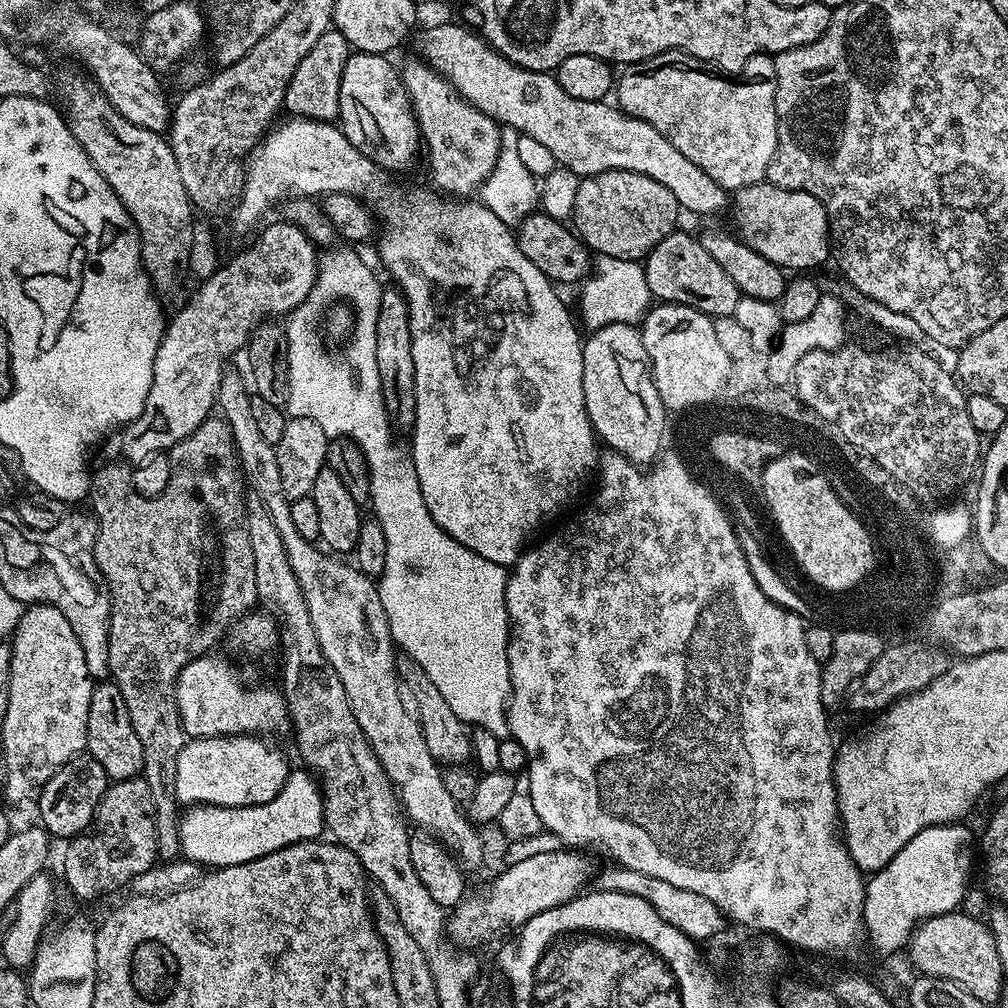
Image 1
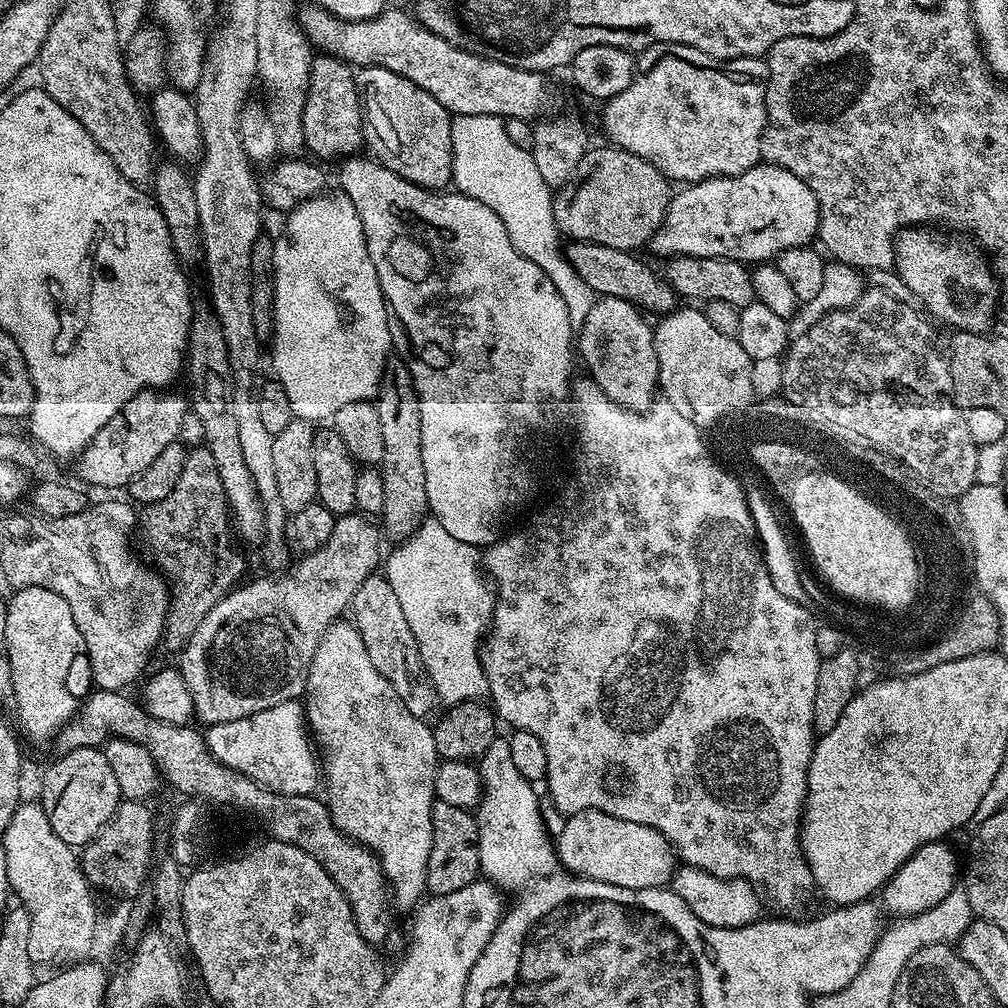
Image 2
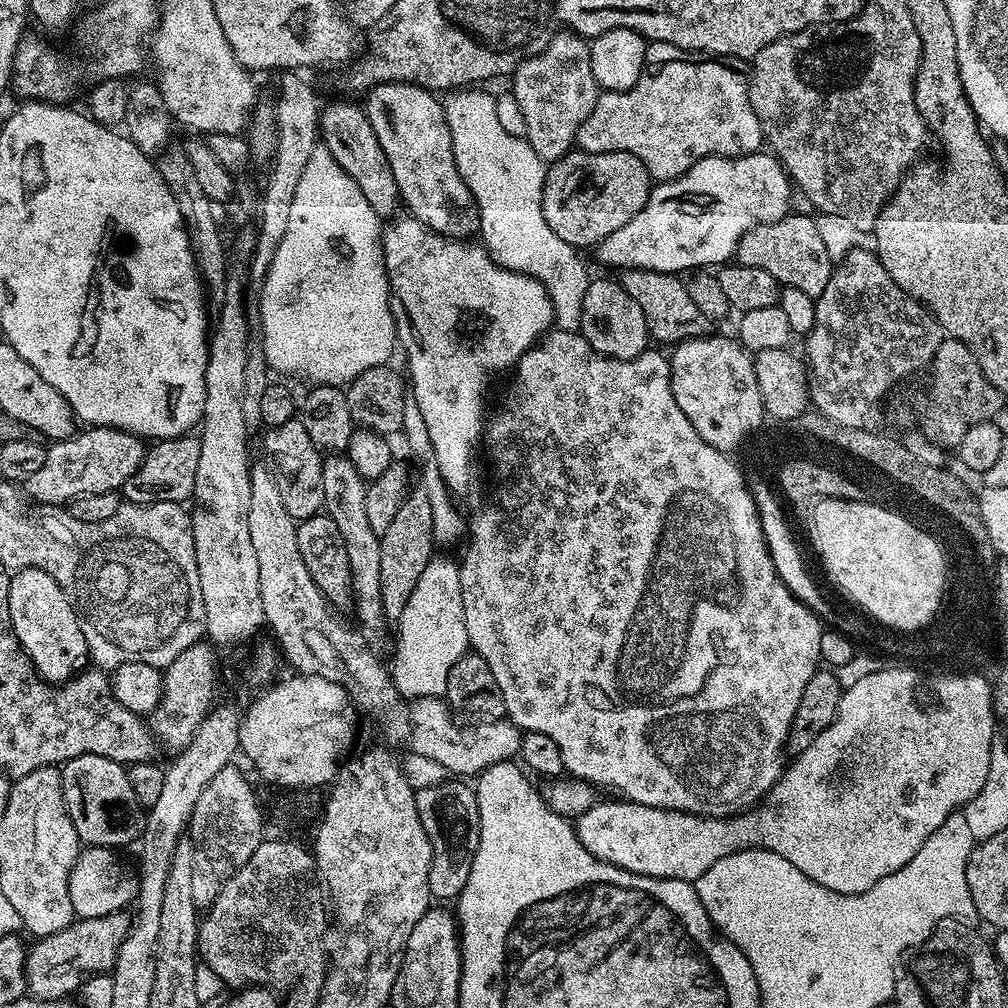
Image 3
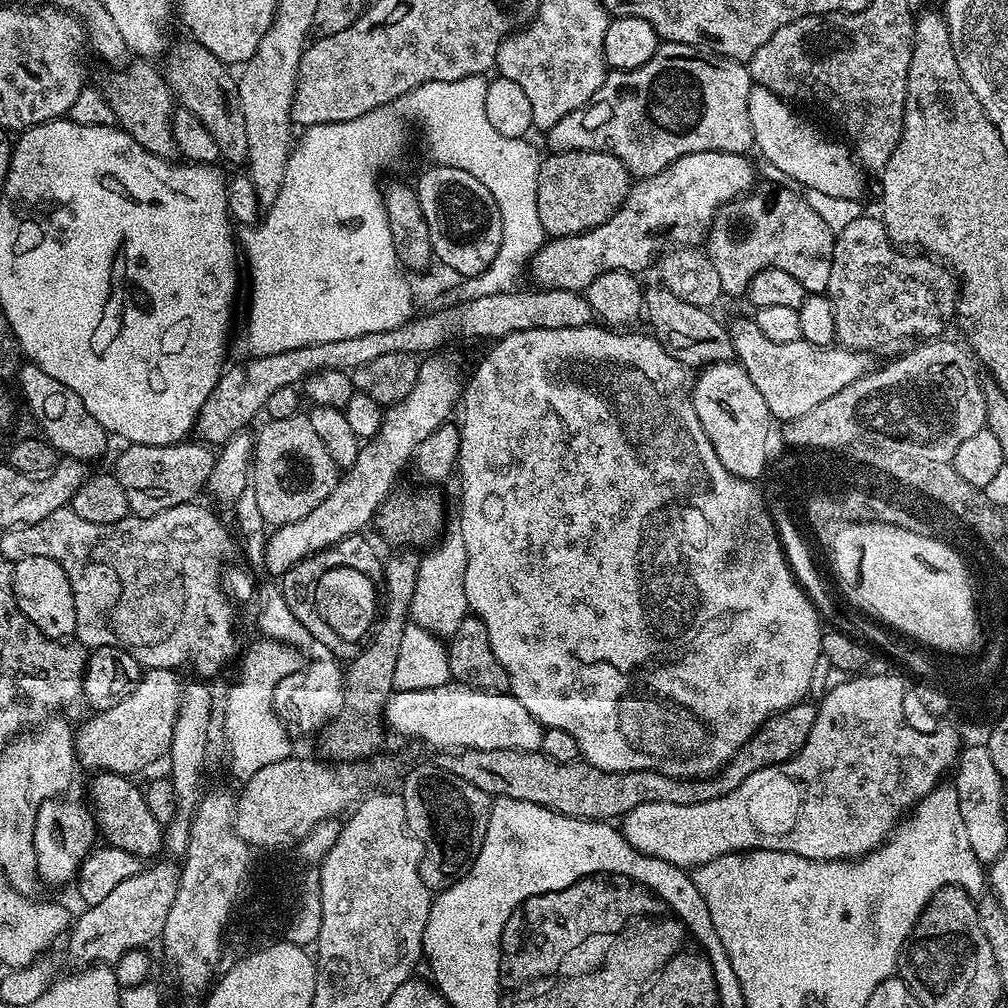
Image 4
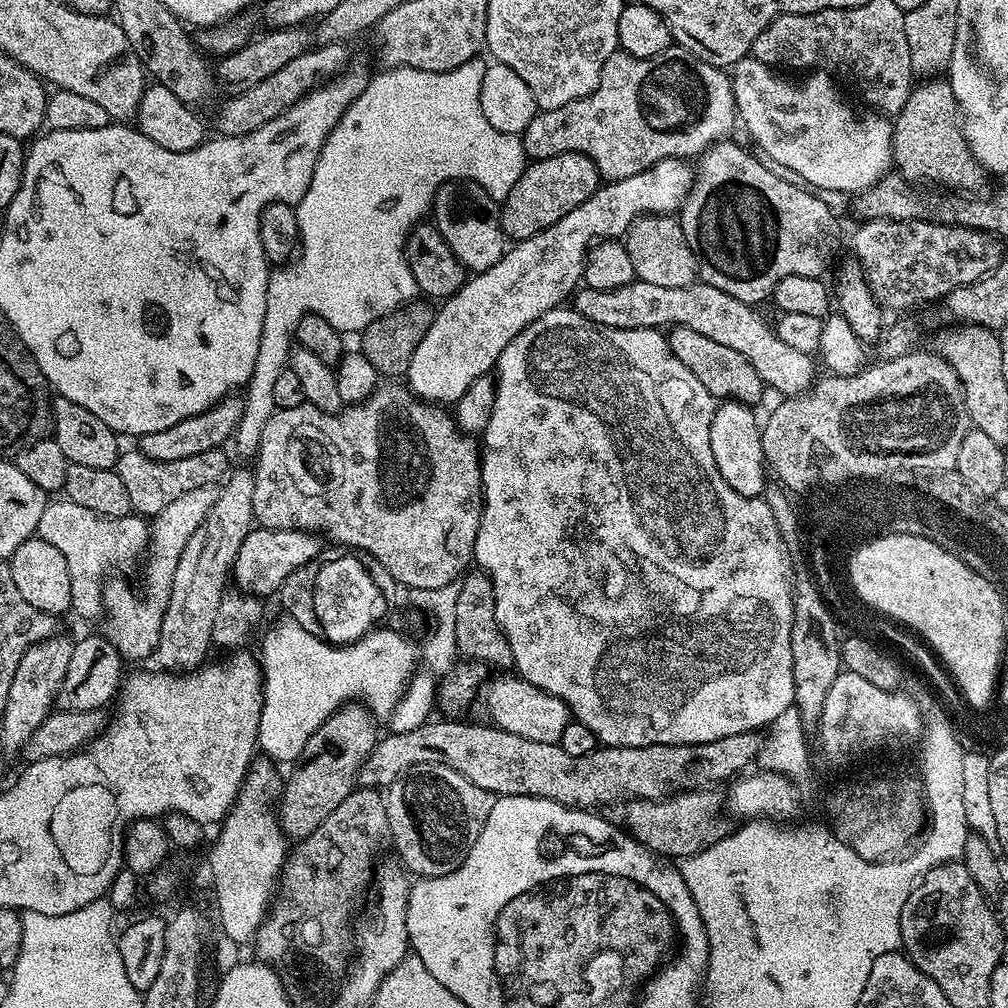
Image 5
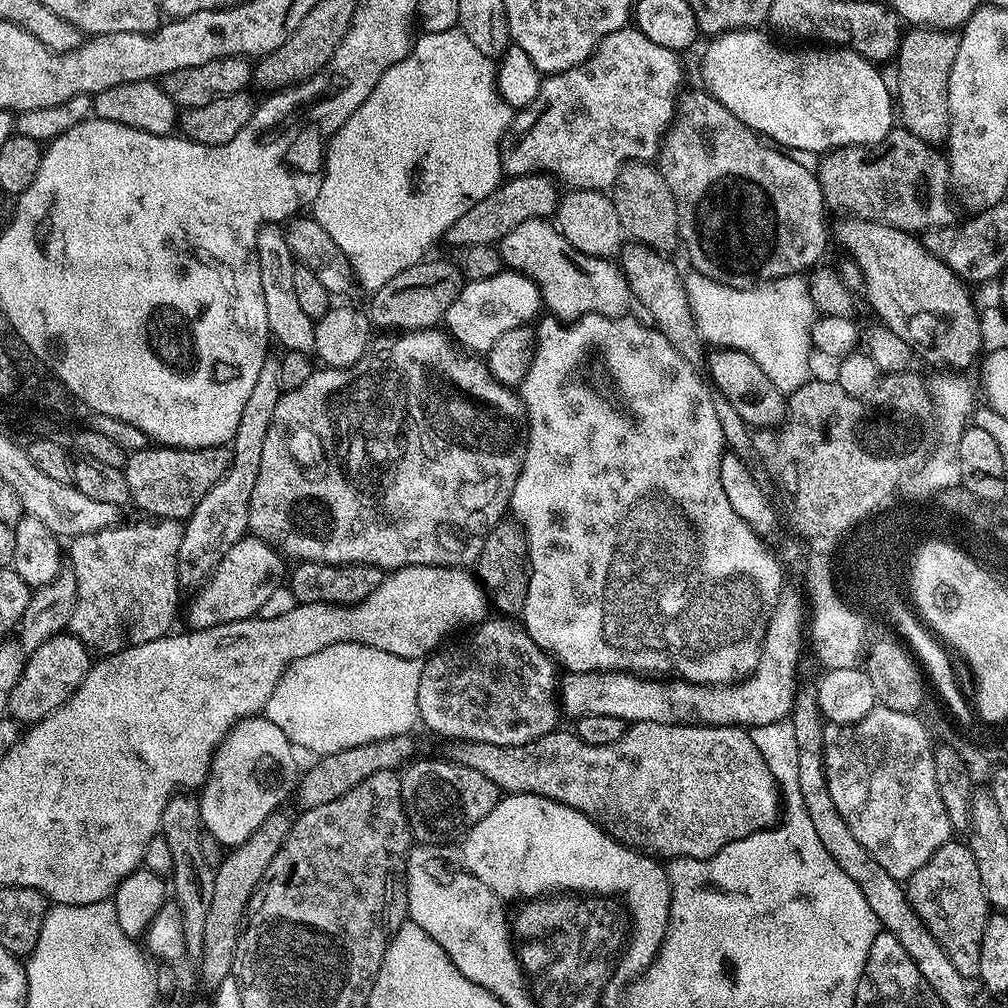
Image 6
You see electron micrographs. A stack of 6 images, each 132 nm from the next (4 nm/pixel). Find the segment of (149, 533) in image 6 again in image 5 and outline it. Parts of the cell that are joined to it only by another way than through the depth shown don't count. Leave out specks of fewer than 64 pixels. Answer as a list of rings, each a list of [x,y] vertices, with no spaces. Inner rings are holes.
[[[215,487],[202,490],[189,490],[179,498],[174,498],[170,506],[162,509],[157,516],[151,517],[150,535],[146,549],[148,565],[144,568],[144,600],[128,584],[120,580],[109,579],[104,586],[104,612],[108,621],[102,628],[103,635],[120,651],[125,661],[144,660],[153,655],[158,646],[158,634],[162,630],[162,618],[170,598],[174,570],[178,570],[178,558],[186,550],[186,542],[194,530],[210,514],[210,508],[216,501]]]

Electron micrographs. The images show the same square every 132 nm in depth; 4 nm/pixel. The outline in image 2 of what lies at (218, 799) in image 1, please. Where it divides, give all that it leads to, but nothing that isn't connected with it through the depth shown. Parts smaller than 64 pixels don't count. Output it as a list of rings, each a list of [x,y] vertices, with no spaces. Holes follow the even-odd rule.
[[[287,700],[286,702],[278,702],[278,706],[270,706],[270,710],[258,710],[258,714],[250,714],[246,718],[238,718],[234,722],[222,722],[221,724],[213,724],[207,729],[206,739],[208,741],[208,750],[211,752],[213,758],[218,763],[224,765],[225,768],[233,772],[241,772],[243,776],[249,776],[250,779],[256,780],[262,786],[266,786],[275,792],[282,794],[294,794],[295,796],[310,796],[317,790],[316,783],[319,785],[322,780],[322,772],[318,767],[318,758],[312,754],[314,750],[313,741],[310,739],[310,729],[306,723],[306,708],[300,700]]]

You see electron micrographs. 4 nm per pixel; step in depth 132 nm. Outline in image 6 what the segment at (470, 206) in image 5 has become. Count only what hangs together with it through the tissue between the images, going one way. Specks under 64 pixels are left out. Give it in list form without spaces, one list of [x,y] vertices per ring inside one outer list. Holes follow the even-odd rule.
[[[551,219],[531,220],[522,222],[522,226],[514,226],[510,234],[500,239],[498,251],[505,269],[523,272],[539,285],[543,307],[547,311],[549,308],[552,311],[549,313],[561,321],[575,322],[581,316],[589,316],[592,312],[603,316],[623,316],[629,311],[628,303],[630,305],[633,303],[634,297],[628,288],[628,280],[619,267],[612,260],[582,254],[582,250],[570,246],[570,242],[566,242],[566,238]]]

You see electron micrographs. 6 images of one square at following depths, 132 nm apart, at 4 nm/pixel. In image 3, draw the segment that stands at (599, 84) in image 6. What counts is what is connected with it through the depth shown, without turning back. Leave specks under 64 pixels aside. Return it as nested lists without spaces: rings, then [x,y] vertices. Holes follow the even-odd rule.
[[[666,42],[649,43],[638,82],[625,92],[601,91],[597,95],[590,118],[586,118],[578,130],[575,147],[582,152],[634,154],[656,182],[686,174],[694,162],[707,156],[749,156],[751,152],[759,152],[764,144],[764,135],[750,106],[748,73],[745,61],[736,60],[733,56],[688,52]]]

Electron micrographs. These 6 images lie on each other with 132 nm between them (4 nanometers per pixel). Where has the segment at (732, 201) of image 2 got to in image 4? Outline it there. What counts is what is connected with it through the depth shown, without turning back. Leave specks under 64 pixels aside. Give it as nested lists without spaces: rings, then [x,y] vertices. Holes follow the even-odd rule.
[[[699,152],[678,158],[666,166],[666,170],[633,183],[624,205],[610,219],[602,222],[602,226],[594,226],[573,236],[545,239],[544,245],[530,261],[530,276],[532,272],[540,288],[561,288],[583,293],[600,274],[606,274],[607,271],[640,274],[643,268],[651,269],[661,253],[673,246],[699,245],[707,237],[719,208],[737,196],[745,195],[755,185],[752,183],[756,180],[756,172],[748,158],[739,152]]]

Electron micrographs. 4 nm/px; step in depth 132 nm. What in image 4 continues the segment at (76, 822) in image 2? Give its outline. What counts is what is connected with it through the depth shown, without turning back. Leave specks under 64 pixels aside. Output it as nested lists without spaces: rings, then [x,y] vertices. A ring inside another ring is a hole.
[[[98,772],[91,777],[88,784],[90,811],[96,817],[96,827],[99,835],[104,836],[109,845],[118,850],[128,851],[130,854],[146,858],[146,856],[161,855],[164,846],[164,830],[162,825],[150,815],[146,806],[141,785],[133,782],[127,776],[120,776],[117,772]]]

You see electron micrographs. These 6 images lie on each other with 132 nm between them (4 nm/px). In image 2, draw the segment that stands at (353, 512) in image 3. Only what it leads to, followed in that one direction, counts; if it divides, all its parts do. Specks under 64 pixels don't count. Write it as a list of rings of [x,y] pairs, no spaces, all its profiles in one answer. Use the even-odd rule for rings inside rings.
[[[373,574],[362,582],[358,594],[354,594],[350,605],[351,623],[355,624],[358,634],[362,634],[362,642],[366,642],[366,654],[370,654],[370,662],[374,662],[374,670],[398,690],[398,698],[406,702],[406,710],[421,718],[431,717],[431,712],[438,705],[436,687],[431,684],[425,671],[420,647],[414,638],[414,630],[410,630],[410,622],[406,622],[406,614],[402,614],[402,605],[390,590],[387,575]]]

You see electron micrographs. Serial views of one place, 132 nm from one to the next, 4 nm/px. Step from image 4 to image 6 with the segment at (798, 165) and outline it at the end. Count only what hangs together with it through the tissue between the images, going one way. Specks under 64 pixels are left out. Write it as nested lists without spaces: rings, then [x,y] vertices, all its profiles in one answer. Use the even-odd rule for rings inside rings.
[[[743,28],[740,32],[724,32],[715,37],[709,43],[712,45],[704,52],[707,91],[722,106],[726,106],[734,118],[738,118],[761,137],[767,138],[773,145],[796,154],[827,154],[833,148],[877,144],[892,131],[894,92],[873,61],[859,56],[851,48],[839,46],[808,46],[805,47],[808,48],[805,52],[787,52],[786,49],[779,48],[771,38],[773,39],[767,31]]]

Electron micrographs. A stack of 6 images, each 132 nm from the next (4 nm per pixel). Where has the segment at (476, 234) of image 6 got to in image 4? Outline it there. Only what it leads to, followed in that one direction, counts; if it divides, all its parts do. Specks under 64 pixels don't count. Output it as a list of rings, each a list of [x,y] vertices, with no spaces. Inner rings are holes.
[[[557,152],[549,155],[540,165],[538,174],[538,218],[542,218],[542,226],[549,237],[573,236],[579,232],[590,230],[594,226],[602,226],[614,213],[624,205],[624,199],[634,183],[627,166],[614,154],[609,152]]]

